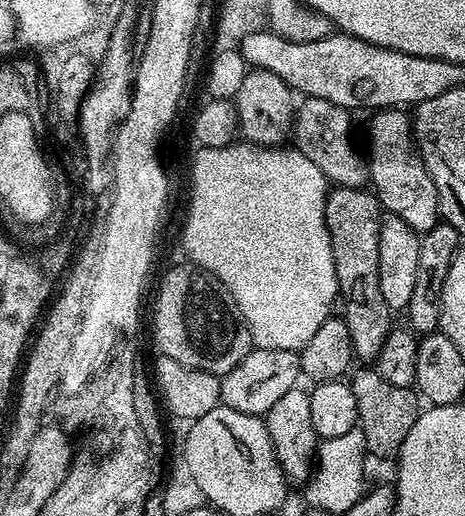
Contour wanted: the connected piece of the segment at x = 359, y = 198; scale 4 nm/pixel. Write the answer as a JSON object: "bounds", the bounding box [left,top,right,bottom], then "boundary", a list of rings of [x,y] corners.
{"bounds":[326,186,391,363],"boundary":[[[333,186],[326,196],[326,230],[330,234],[331,248],[334,254],[335,276],[337,277],[340,305],[345,305],[343,317],[347,324],[347,332],[351,332],[353,353],[362,363],[372,363],[379,356],[379,348],[383,348],[383,340],[387,340],[391,329],[389,317],[391,311],[387,300],[383,300],[383,292],[379,292],[379,224],[383,211],[376,194],[369,188],[345,188]]]}

